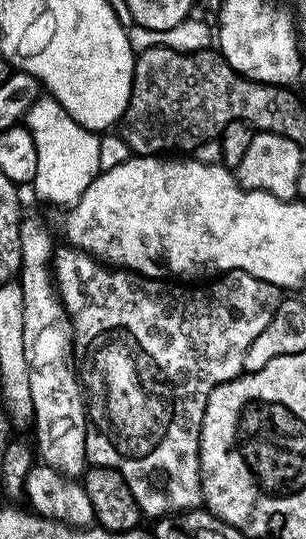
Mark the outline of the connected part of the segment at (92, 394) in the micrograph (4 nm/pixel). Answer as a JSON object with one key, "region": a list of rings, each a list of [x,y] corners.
{"region":[[[58,246],[54,249],[54,259],[52,261],[52,275],[54,283],[58,290],[58,296],[62,299],[62,305],[66,308],[66,313],[70,315],[70,321],[74,327],[74,358],[76,367],[78,369],[78,378],[82,381],[82,390],[86,393],[86,458],[91,465],[100,468],[114,468],[126,481],[132,490],[132,494],[136,498],[139,510],[142,511],[143,517],[149,518],[166,518],[175,512],[181,514],[191,510],[198,510],[203,507],[204,501],[202,499],[202,471],[200,470],[200,458],[198,451],[200,450],[200,434],[202,433],[202,423],[204,422],[204,410],[208,406],[208,398],[212,394],[212,390],[218,384],[223,384],[229,380],[235,380],[236,377],[242,375],[244,371],[244,354],[248,354],[248,346],[252,342],[256,342],[256,338],[260,338],[260,334],[268,326],[268,322],[272,322],[274,311],[278,309],[279,304],[282,303],[283,293],[272,282],[264,282],[260,278],[252,278],[252,274],[244,274],[243,272],[228,272],[219,275],[217,278],[211,279],[210,285],[207,288],[181,288],[181,283],[167,282],[162,278],[151,278],[148,276],[139,276],[138,273],[129,270],[115,270],[113,267],[107,266],[105,263],[99,262],[90,256],[87,252],[80,252],[77,248],[69,246]]]}

